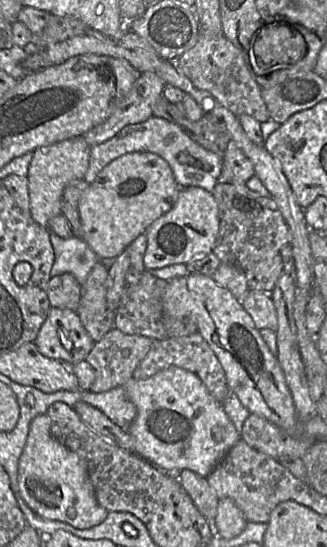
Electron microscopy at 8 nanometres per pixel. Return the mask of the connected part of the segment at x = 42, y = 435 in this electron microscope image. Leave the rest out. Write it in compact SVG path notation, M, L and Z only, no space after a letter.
M48 413L36 416L19 462L19 488L23 500L44 519L67 523L77 529L101 524L108 516L96 497L83 459L53 438Z

